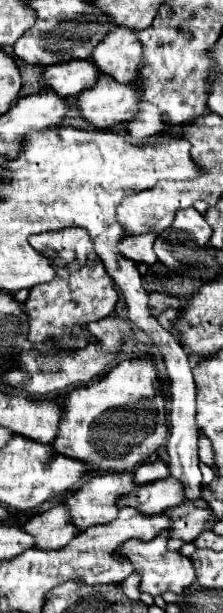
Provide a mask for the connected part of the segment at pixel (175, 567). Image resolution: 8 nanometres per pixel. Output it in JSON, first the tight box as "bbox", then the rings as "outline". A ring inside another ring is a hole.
{"bbox":[120,531,196,597],"outline":[[[162,531],[154,541],[150,543],[142,543],[142,541],[128,541],[126,545],[122,545],[120,553],[130,557],[130,561],[134,561],[134,569],[142,575],[142,583],[140,589],[148,591],[152,597],[156,595],[164,595],[164,593],[186,593],[186,589],[190,589],[196,583],[196,569],[192,559],[184,557],[178,551],[170,551],[168,549],[168,537],[170,531]]]}

